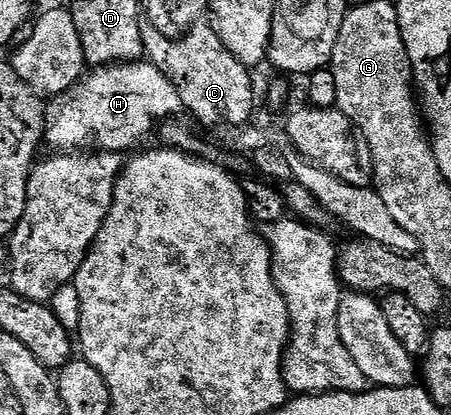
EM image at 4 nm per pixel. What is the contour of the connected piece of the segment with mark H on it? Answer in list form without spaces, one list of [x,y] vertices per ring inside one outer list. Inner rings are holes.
[[[150,62],[112,64],[88,71],[63,101],[64,104],[53,112],[45,125],[46,147],[51,147],[50,151],[55,154],[75,154],[80,150],[130,153],[140,147],[138,144],[142,142],[143,136],[149,135],[151,131],[154,133],[157,126],[178,117],[175,115],[184,111],[173,83]]]

